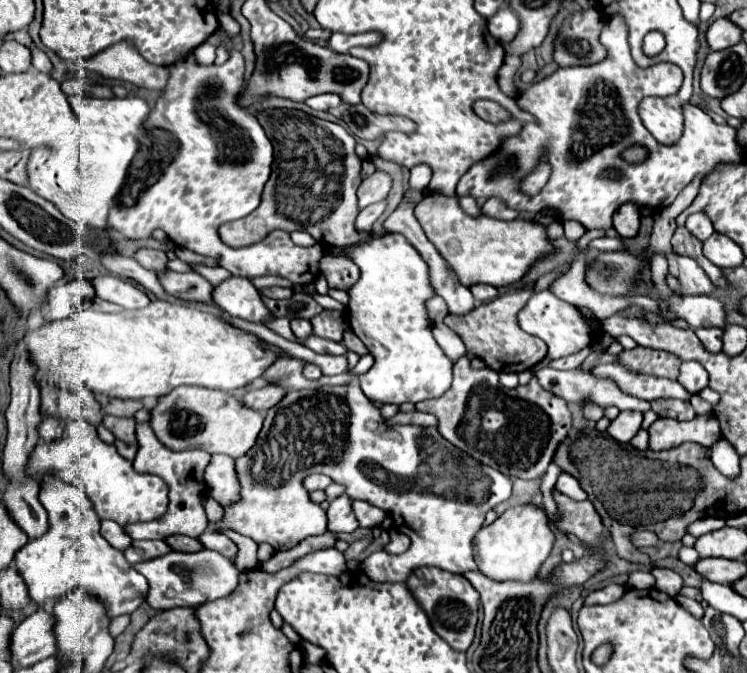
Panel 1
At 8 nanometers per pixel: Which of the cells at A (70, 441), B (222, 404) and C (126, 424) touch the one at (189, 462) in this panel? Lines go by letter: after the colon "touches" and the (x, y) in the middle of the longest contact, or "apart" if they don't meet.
A: touches (167, 494)
B: touches (173, 449)
C: touches (135, 435)

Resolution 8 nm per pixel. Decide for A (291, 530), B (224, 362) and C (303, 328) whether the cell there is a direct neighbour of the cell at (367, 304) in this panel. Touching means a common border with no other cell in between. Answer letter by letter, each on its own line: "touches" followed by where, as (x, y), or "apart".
A: touches (363, 391)
B: apart
C: apart

